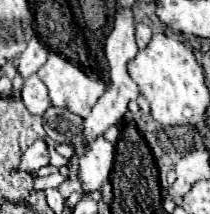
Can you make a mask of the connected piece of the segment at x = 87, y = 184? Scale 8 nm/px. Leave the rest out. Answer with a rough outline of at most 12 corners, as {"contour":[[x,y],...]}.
{"contour":[[102,136],[78,158],[82,192],[100,190],[112,172],[114,146]]}

